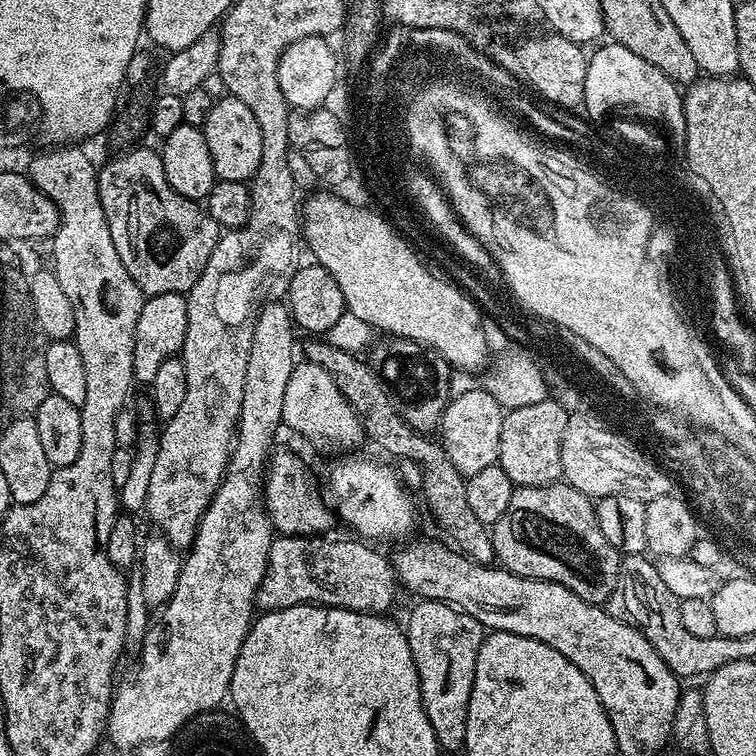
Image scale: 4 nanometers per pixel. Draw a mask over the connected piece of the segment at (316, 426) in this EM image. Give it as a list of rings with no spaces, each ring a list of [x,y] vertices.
[[[309,362],[297,363],[290,374],[290,382],[286,382],[286,394],[282,401],[282,424],[285,429],[297,432],[316,444],[325,444],[328,448],[356,448],[360,440],[365,439],[364,428],[360,424],[359,414],[353,410],[339,389],[338,383],[326,369]]]

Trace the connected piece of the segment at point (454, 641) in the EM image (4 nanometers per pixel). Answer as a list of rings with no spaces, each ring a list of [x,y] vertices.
[[[420,600],[412,608],[406,623],[406,635],[410,654],[414,658],[414,666],[418,670],[418,682],[422,694],[422,706],[426,710],[426,718],[430,718],[430,726],[434,726],[434,738],[438,742],[441,753],[463,753],[466,742],[466,718],[470,690],[474,686],[474,666],[478,662],[478,650],[482,646],[486,629],[473,616],[461,612],[459,608],[443,604],[440,600]]]

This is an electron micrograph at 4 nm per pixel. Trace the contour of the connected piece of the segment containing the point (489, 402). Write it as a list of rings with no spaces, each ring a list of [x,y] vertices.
[[[476,386],[469,392],[458,392],[448,401],[444,417],[440,419],[438,436],[442,441],[444,452],[461,475],[467,478],[478,474],[478,470],[486,470],[486,466],[497,463],[499,439],[506,412],[489,392],[484,391],[483,387]]]

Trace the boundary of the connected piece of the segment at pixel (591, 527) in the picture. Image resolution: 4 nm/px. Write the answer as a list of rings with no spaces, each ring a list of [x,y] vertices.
[[[567,482],[517,487],[512,493],[506,514],[502,514],[502,518],[491,525],[490,535],[495,559],[508,572],[566,586],[566,590],[578,594],[578,598],[597,606],[607,605],[608,599],[614,594],[620,573],[621,553],[610,546],[610,542],[606,542],[606,534],[602,534],[598,526],[593,497],[574,490]]]

